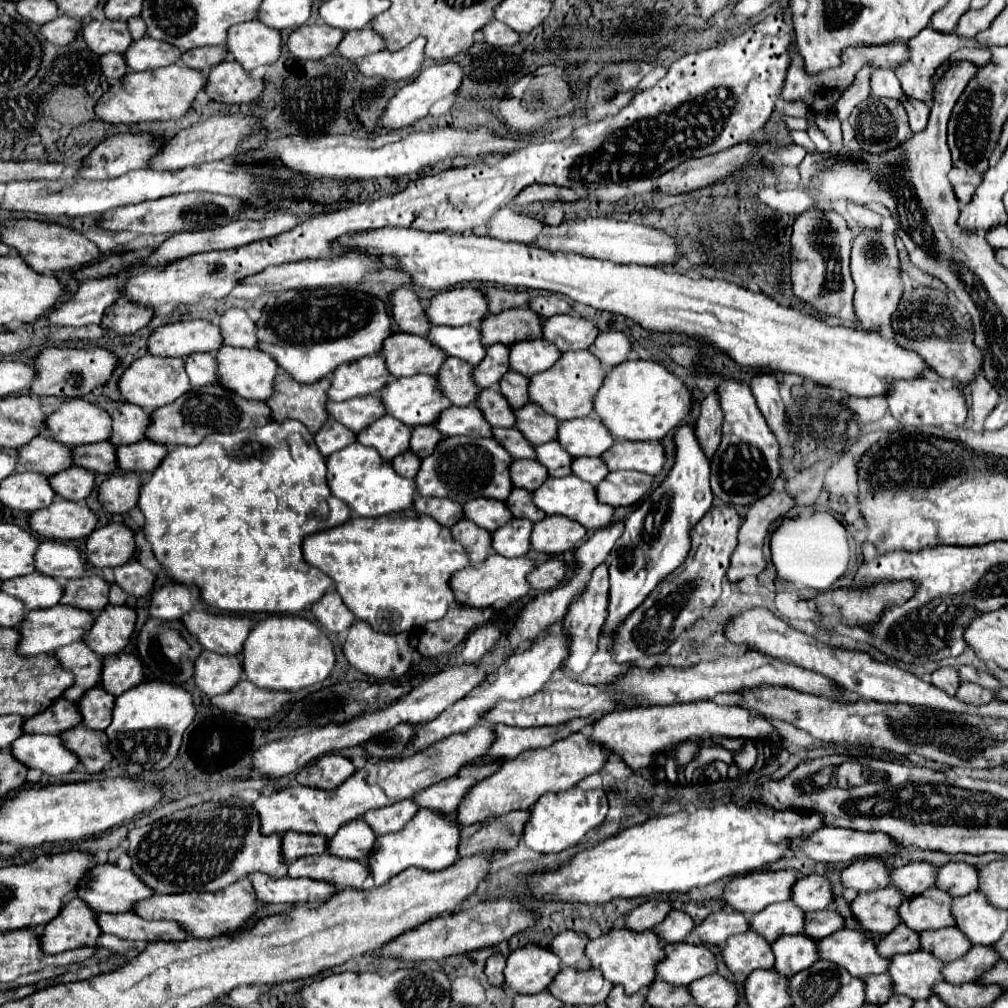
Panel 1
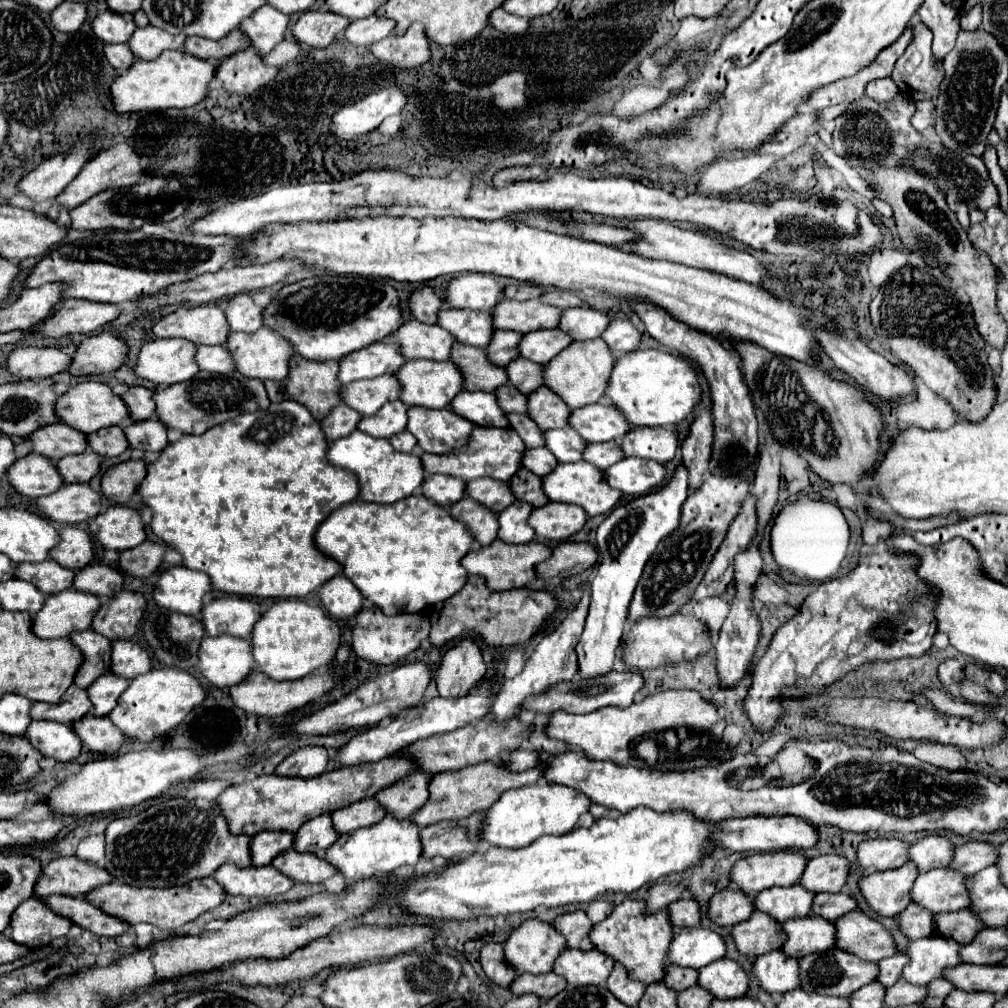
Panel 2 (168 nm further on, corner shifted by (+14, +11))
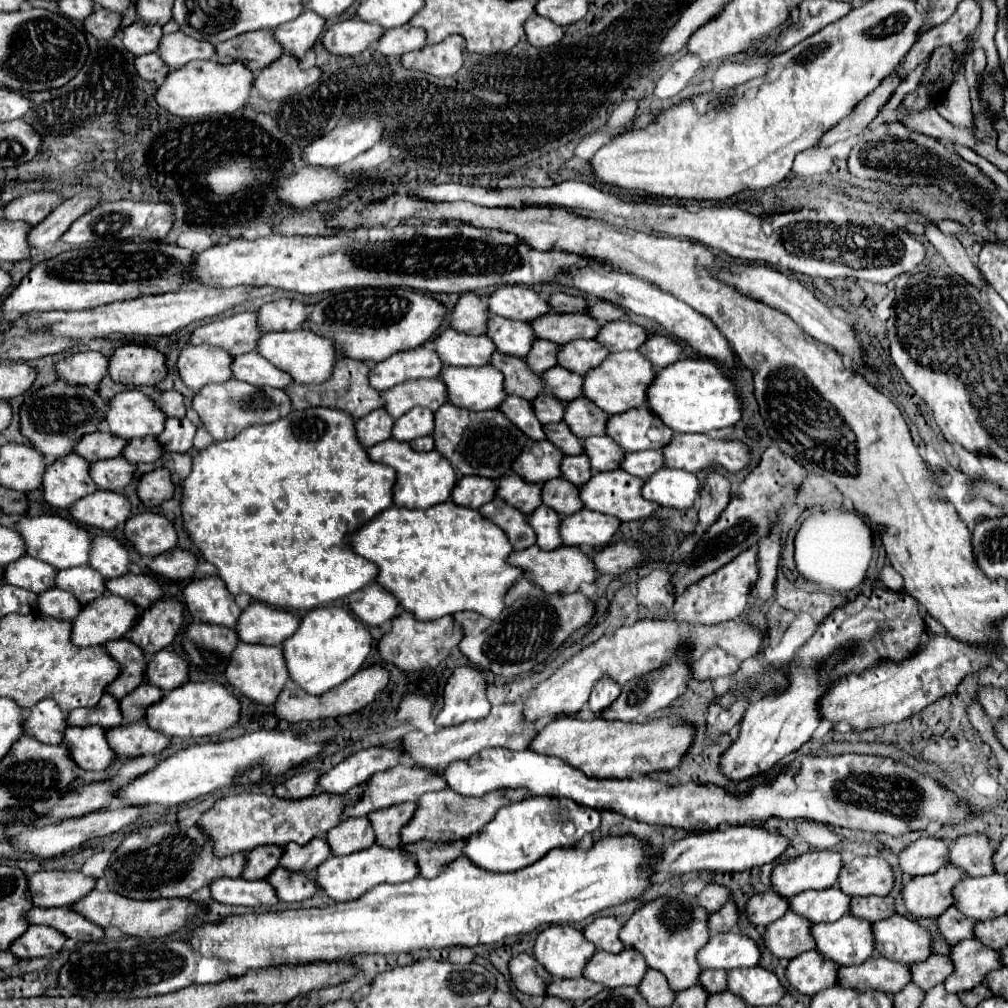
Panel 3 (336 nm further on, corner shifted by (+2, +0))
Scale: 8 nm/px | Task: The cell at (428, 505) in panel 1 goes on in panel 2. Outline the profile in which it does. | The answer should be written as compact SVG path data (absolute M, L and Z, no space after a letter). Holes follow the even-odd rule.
M426 476L422 482L422 496L438 506L452 506L464 496L464 482L450 476Z

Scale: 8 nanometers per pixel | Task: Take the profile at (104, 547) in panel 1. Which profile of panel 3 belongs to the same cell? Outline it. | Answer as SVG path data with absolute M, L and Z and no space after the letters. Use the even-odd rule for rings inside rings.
M140 513L130 517L124 525L124 535L136 547L138 553L156 557L164 551L170 551L178 543L178 533L174 523L166 519L162 513Z

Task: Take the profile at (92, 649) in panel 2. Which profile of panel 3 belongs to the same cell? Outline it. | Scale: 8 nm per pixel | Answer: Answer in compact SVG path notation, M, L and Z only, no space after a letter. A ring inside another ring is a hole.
M128 639L110 641L110 643L106 643L106 649L124 669L120 679L116 679L116 683L108 685L106 691L110 695L116 695L116 699L122 699L124 695L128 695L138 685L144 683L148 661L144 657L144 651L138 645L134 645L132 641L128 641Z

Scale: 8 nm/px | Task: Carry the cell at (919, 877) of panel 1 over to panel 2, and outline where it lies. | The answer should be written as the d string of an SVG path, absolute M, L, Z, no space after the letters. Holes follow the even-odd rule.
M928 836L908 846L908 862L912 862L918 868L918 872L944 868L952 860L952 850L954 846L946 838Z

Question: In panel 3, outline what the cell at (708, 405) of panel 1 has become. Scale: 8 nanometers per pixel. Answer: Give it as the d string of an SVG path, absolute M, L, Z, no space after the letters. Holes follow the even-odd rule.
M708 471L708 479L700 495L700 509L698 509L700 527L708 531L728 503L730 503L730 483L716 471Z

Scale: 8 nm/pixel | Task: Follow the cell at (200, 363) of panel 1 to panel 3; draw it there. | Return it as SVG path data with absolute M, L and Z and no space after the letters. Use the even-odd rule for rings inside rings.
M258 351L234 357L232 371L234 371L236 379L258 385L258 387L268 385L268 387L276 387L276 389L286 389L288 385L294 383L294 379L286 371L280 371L278 367L274 367Z

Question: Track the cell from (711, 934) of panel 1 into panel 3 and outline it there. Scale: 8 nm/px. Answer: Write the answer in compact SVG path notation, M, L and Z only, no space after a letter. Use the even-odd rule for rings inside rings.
M764 891L758 895L752 895L746 907L746 915L750 923L754 925L770 925L772 921L780 919L790 909L788 899L778 895L776 891Z

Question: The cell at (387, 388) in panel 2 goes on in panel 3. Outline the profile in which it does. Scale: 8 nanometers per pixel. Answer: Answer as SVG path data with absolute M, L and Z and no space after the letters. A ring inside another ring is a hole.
M418 379L418 381L400 383L400 385L384 391L382 395L386 401L384 409L394 419L402 417L406 411L410 411L416 405L436 411L438 407L442 407L448 401L446 385L442 383L442 379Z

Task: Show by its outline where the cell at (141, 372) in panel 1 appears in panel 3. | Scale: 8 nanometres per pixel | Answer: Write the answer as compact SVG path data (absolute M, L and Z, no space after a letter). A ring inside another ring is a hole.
M188 345L180 353L178 369L182 381L192 391L200 391L208 383L224 383L232 379L232 369L230 369L232 361L234 357L222 347Z

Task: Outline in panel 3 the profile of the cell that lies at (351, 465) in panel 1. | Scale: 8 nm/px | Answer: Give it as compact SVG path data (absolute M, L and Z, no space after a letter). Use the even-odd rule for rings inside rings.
M388 439L384 443L378 443L368 449L368 455L372 461L390 465L396 469L396 487L394 487L394 505L408 507L408 509L428 509L438 503L444 503L450 499L450 493L456 485L456 473L450 461L440 455L438 451L416 451L410 447L410 443L402 443L396 439Z

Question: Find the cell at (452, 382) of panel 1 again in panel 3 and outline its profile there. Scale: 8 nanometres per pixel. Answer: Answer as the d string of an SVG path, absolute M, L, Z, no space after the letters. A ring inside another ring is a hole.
M496 351L496 355L492 357L490 365L498 367L504 373L506 391L510 395L518 395L518 397L524 397L524 399L532 401L544 391L542 377L536 375L528 367L526 359L522 359L522 357L514 357L514 355L506 355L506 353Z

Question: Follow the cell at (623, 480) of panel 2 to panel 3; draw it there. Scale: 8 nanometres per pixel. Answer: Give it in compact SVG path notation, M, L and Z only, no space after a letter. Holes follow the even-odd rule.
M662 467L656 475L646 479L642 495L650 501L662 503L678 511L690 509L702 491L702 483L694 473L682 469Z

